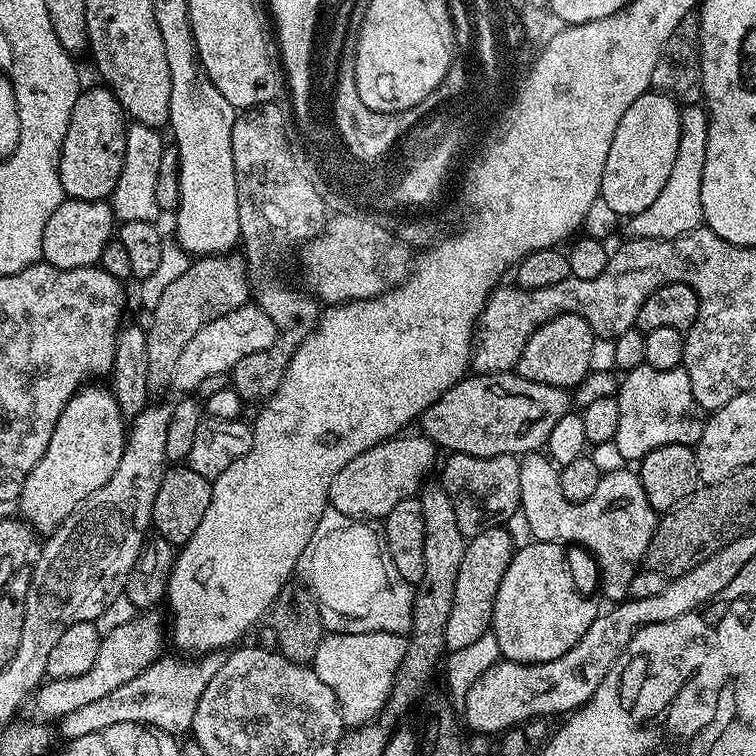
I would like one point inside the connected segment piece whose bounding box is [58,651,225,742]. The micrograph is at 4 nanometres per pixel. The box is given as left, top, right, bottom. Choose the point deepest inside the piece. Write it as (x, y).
(165, 695)

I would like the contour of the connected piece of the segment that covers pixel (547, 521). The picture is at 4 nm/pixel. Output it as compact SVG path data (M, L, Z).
M529 452L520 460L520 477L518 478L520 510L526 514L532 540L561 543L565 546L581 544L596 559L596 564L600 567L600 588L604 591L608 602L628 599L630 582L634 579L634 574L640 571L644 564L644 555L650 546L658 523L658 513L650 506L650 502L646 498L646 490L642 490L639 475L635 471L628 471L627 467L623 467L617 472L603 473L598 482L598 490L594 490L594 495L591 498L586 498L586 502L571 504L566 502L566 498L562 498L560 468L553 464L547 455L540 452Z

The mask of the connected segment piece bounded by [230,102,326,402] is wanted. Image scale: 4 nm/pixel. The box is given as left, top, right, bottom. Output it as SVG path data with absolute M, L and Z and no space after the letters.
M276 102L259 104L256 108L241 111L232 123L232 153L238 186L238 226L242 241L242 255L248 266L250 292L254 297L254 303L256 307L264 311L266 318L270 318L270 322L274 322L277 335L276 341L269 348L258 354L249 354L245 360L232 367L230 386L245 402L251 402L251 400L263 402L275 394L286 374L286 366L290 358L294 358L298 346L302 346L305 338L311 332L316 331L317 323L322 315L321 305L307 291L299 292L298 289L291 288L290 285L283 284L279 280L280 263L287 256L293 255L297 241L312 236L312 233L320 227L320 207L326 203L326 200L321 189L317 185L315 188L304 177L304 172L300 169L299 162L296 161L297 153L292 153L292 148L288 145L288 124L284 121L284 112L278 105L279 103Z

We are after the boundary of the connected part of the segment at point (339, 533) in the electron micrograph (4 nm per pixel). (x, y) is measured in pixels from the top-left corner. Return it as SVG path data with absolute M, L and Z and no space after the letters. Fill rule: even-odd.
M329 507L318 518L318 526L314 530L314 538L302 550L302 558L298 558L295 575L299 583L312 591L312 596L321 609L333 612L336 616L345 616L343 627L349 632L400 632L412 623L413 585L404 583L404 579L394 570L386 559L386 549L382 536L376 532L371 523L355 520L338 510Z

